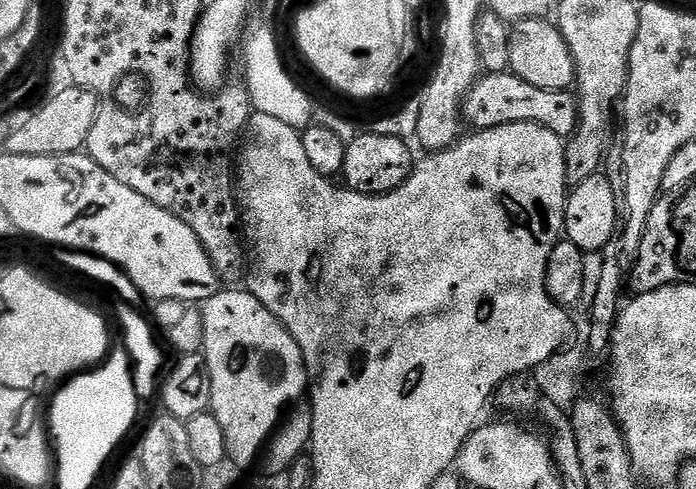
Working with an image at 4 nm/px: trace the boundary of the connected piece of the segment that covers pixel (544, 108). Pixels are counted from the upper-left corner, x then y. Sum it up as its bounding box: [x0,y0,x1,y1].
[462,70,578,138]

